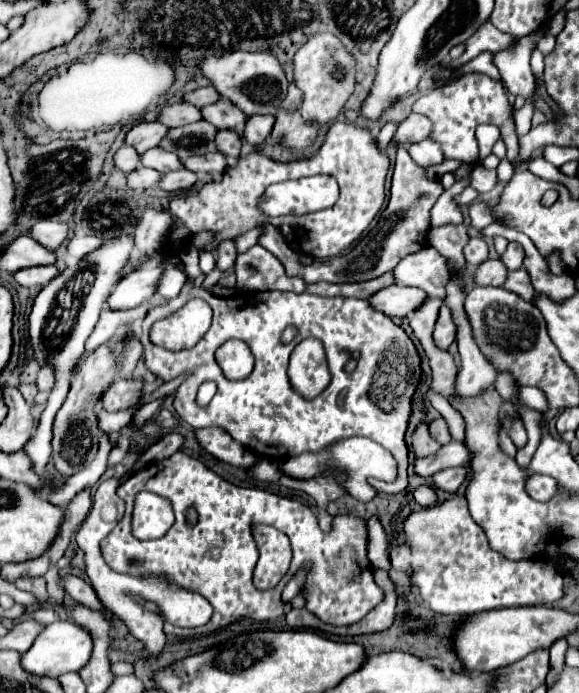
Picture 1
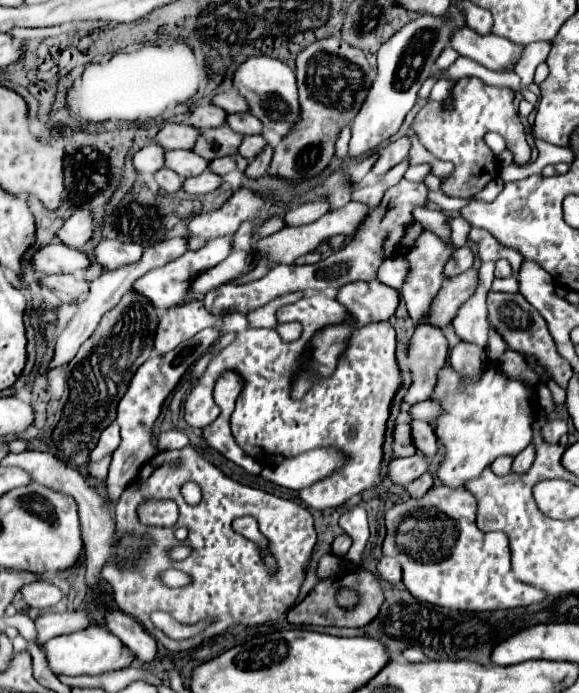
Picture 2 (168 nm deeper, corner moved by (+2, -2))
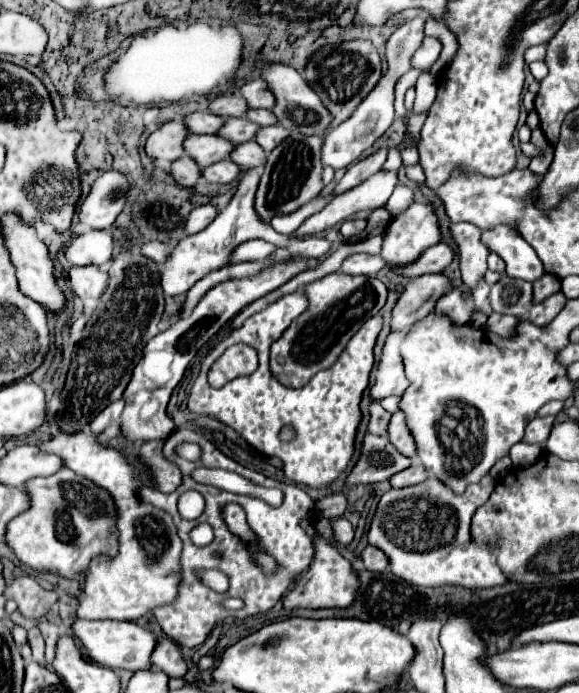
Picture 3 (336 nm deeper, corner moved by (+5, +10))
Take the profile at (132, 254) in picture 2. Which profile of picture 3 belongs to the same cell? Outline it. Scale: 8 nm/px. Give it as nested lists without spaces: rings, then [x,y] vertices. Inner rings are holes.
[[[151,240],[151,242],[143,242],[143,244],[139,246],[139,252],[143,252],[143,256],[147,256],[149,260],[155,260],[157,264],[163,264],[163,260],[165,260],[167,254],[169,254],[169,248],[167,248],[163,242]]]

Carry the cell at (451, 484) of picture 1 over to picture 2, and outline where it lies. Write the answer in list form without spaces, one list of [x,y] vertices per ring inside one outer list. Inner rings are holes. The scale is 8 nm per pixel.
[[[426,472],[426,474],[422,474],[420,478],[416,478],[414,482],[410,482],[410,484],[406,486],[406,492],[408,492],[412,498],[422,498],[432,486],[434,486],[434,476],[432,476],[430,472]]]

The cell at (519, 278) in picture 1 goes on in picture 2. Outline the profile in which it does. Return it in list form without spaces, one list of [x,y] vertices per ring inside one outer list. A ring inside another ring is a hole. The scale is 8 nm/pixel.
[[[516,276],[510,278],[496,278],[492,284],[494,292],[518,292],[518,280]]]

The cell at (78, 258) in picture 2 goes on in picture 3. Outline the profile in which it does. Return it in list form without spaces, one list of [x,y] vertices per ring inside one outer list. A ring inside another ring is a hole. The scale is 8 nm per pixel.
[[[89,230],[73,238],[63,250],[67,262],[75,266],[105,264],[113,256],[113,238],[107,230]]]

